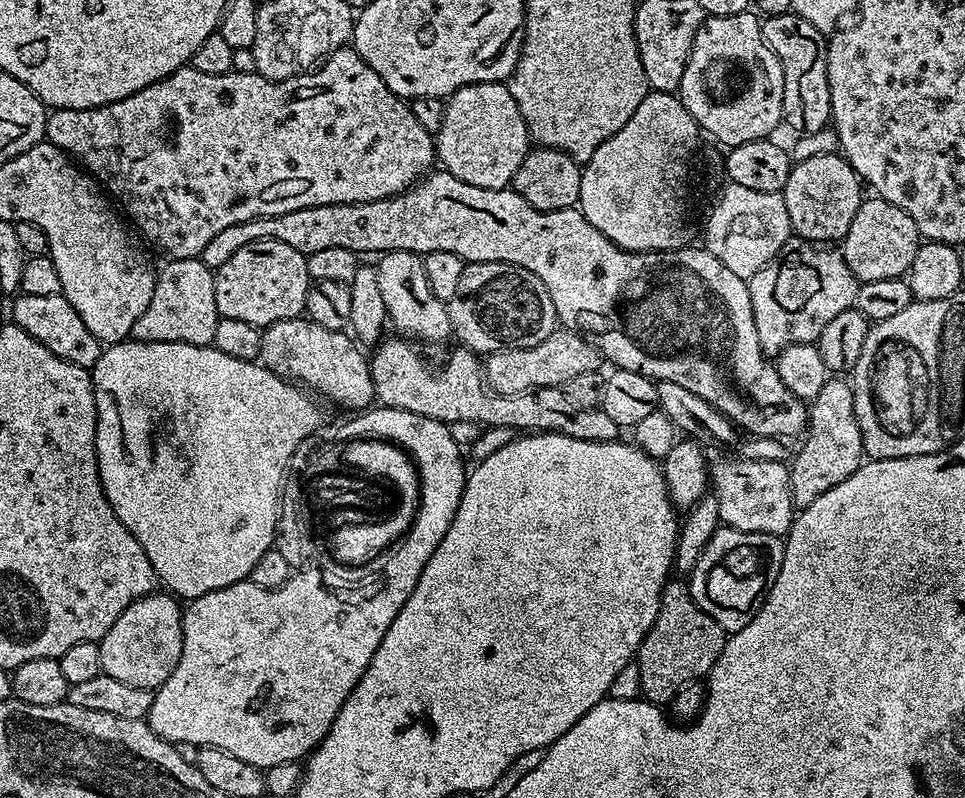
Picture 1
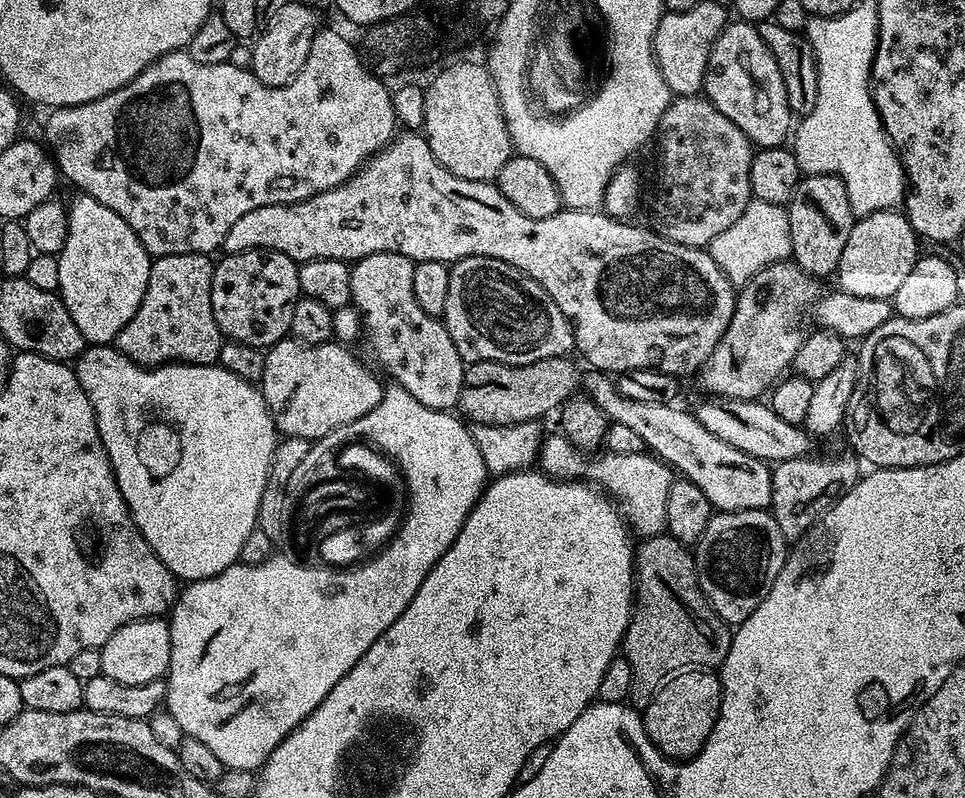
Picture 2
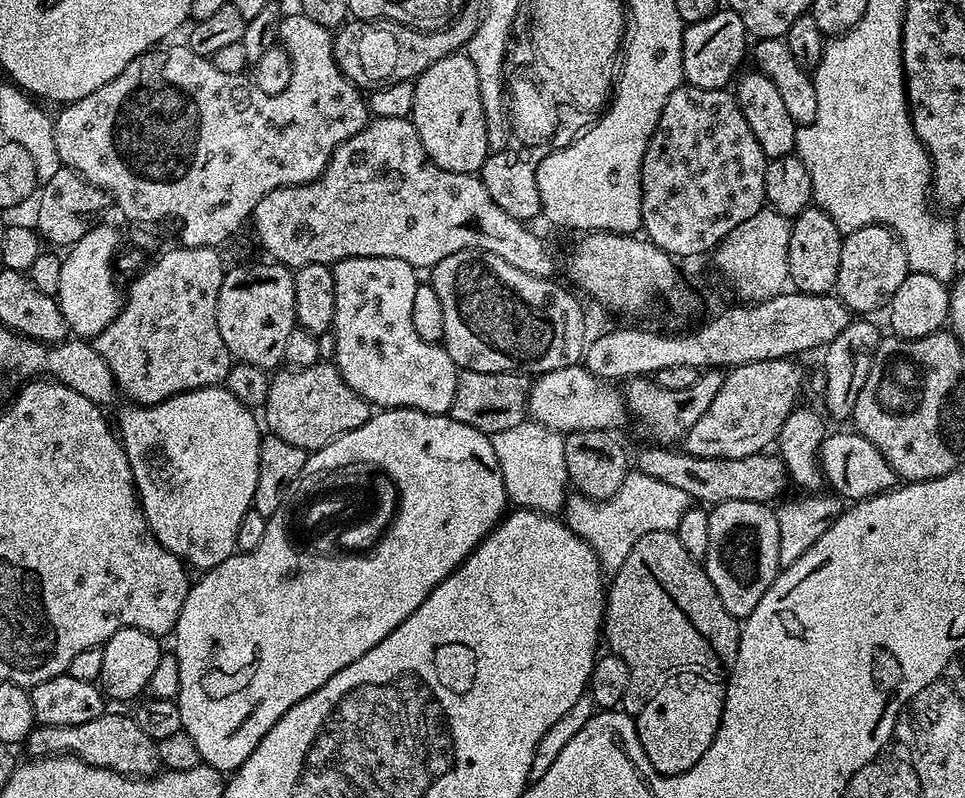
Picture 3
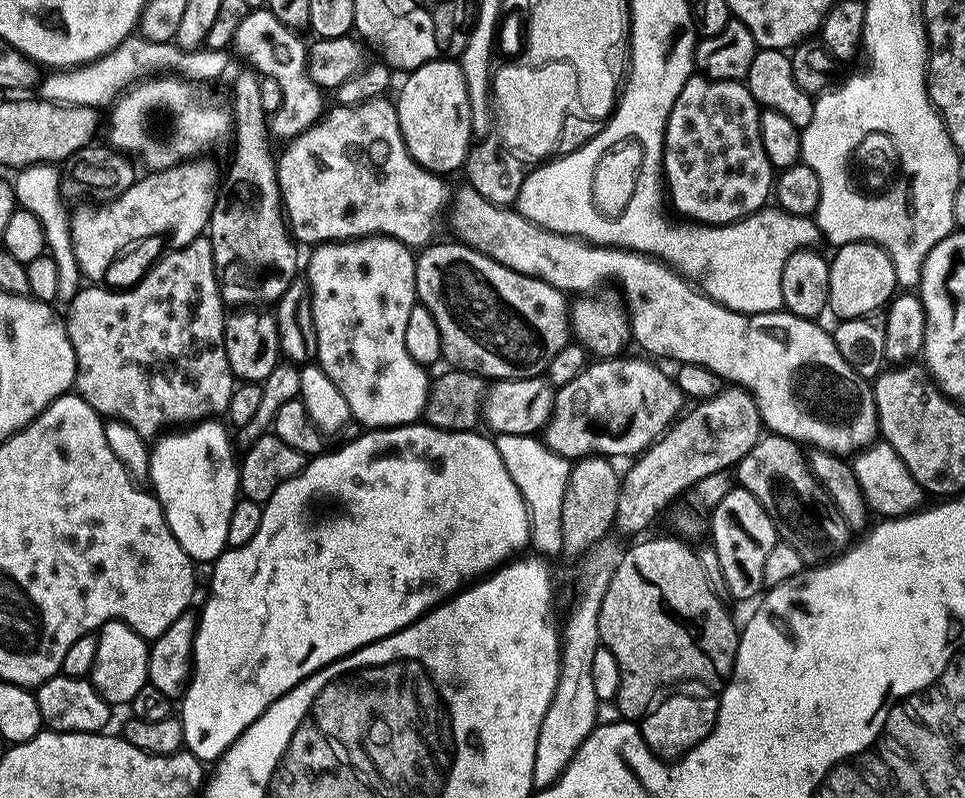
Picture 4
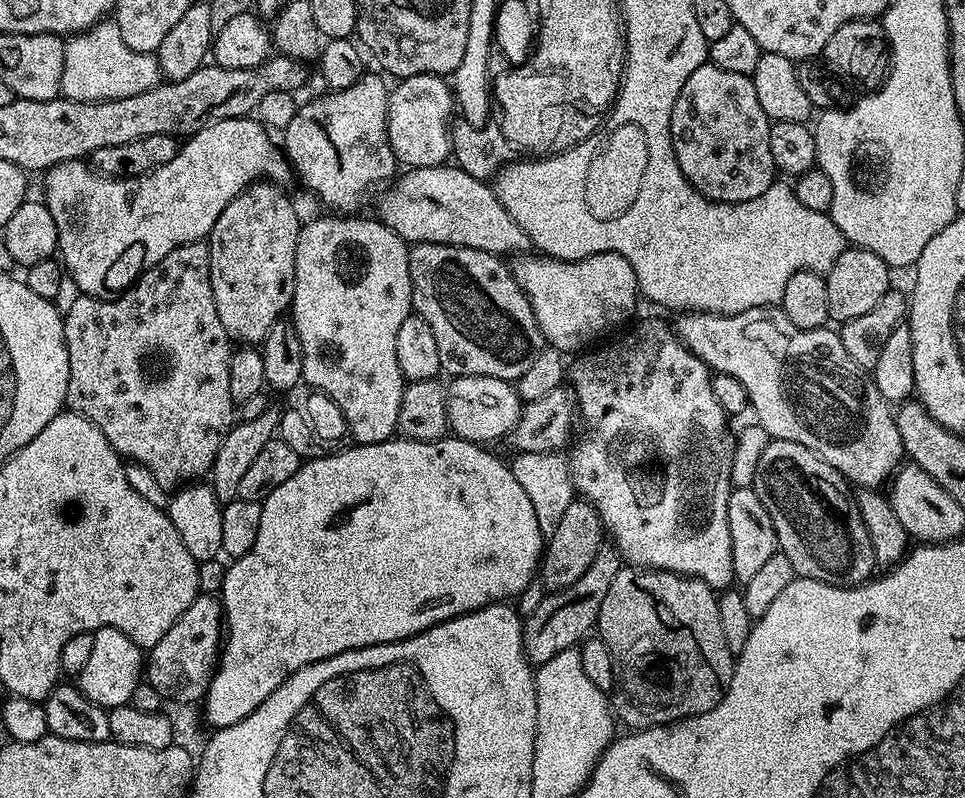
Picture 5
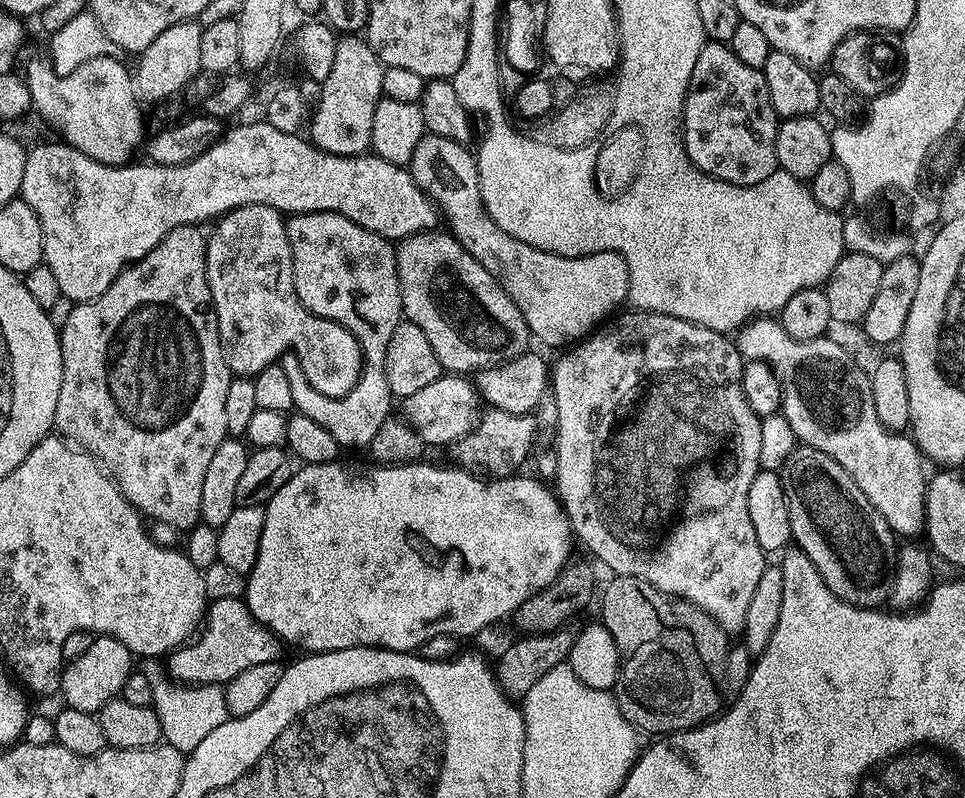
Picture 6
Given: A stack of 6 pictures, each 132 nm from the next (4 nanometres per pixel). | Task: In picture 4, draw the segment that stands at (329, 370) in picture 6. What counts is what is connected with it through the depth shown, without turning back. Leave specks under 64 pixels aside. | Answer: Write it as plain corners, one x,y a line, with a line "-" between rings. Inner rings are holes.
253,68
242,69
232,80
230,106
234,115
234,136
236,132
236,158
228,178
225,182
223,179
216,205
212,207
212,219
206,229
220,277
220,296
228,306
260,306
263,300
279,301
290,282
297,279
296,267
302,264
302,260
296,257
298,244
286,223
280,199
280,184
276,180
277,157
274,152
272,156
272,144
268,141
270,120
262,110
261,73

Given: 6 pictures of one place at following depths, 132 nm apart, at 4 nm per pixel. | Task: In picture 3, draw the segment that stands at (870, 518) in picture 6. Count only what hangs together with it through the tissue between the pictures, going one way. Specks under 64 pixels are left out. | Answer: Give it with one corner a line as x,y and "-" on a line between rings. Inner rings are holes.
668,446
651,447
642,449
636,460
634,456
635,471
684,491
693,501
704,506
715,506
731,500
772,502
775,496
783,497
784,487
790,484
784,461
776,454
747,456
741,460
702,460
682,450
671,452
673,449

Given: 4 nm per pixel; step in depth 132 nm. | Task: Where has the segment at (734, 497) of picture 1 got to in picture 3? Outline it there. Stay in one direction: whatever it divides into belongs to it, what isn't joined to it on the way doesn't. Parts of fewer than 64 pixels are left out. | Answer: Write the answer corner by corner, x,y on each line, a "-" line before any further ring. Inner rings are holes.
580,364
562,370
541,372
530,384
530,416
533,421
561,434
620,428
630,413
625,397
615,383
600,380

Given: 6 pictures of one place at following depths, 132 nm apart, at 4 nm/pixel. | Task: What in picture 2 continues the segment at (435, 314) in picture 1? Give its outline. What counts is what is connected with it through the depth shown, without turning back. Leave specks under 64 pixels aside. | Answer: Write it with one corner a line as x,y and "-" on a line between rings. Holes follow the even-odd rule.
370,254
366,258
355,261
352,270
352,304
360,311
362,332
368,336
368,344
372,347
372,356
388,371
388,380
400,384
422,406
430,406
439,412
455,409
460,403
460,391
464,381
464,359
458,354
454,342
450,338
443,319
433,318
425,314
418,306
418,298
414,298
414,263
402,254

